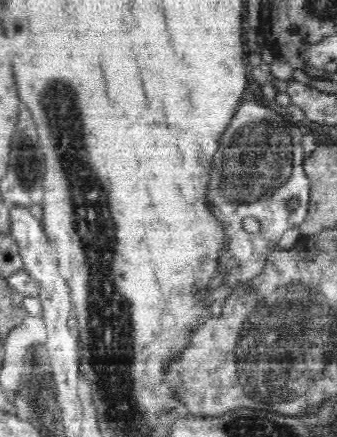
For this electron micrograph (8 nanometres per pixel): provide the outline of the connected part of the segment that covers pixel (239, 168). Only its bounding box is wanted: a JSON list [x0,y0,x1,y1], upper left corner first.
[208,98,310,292]

